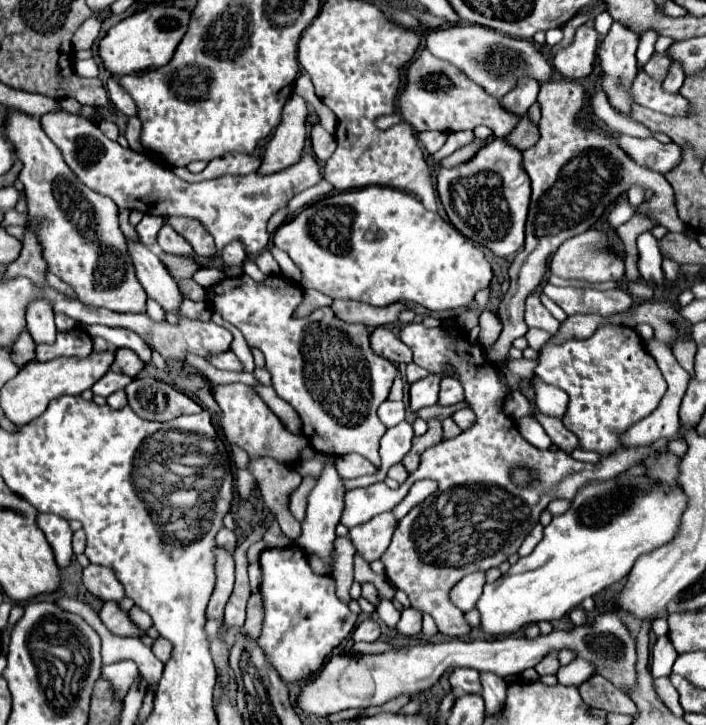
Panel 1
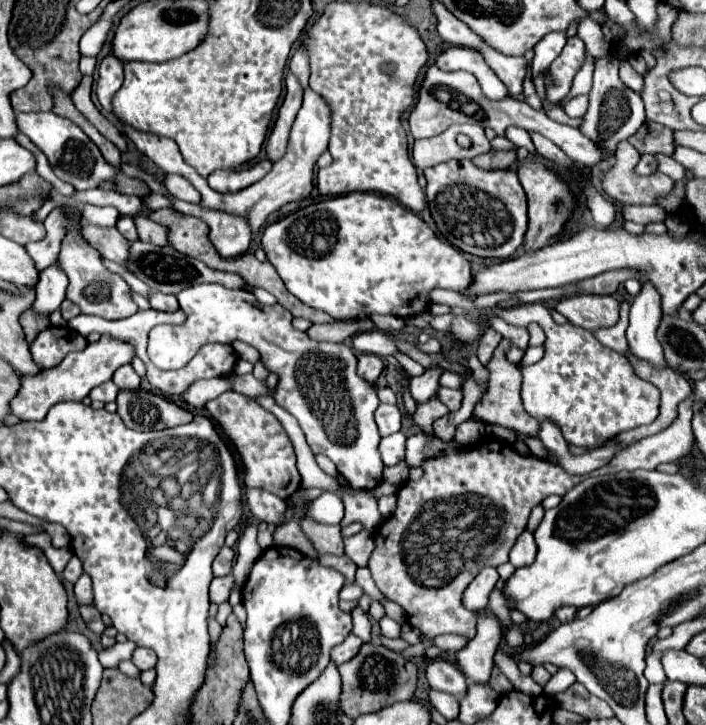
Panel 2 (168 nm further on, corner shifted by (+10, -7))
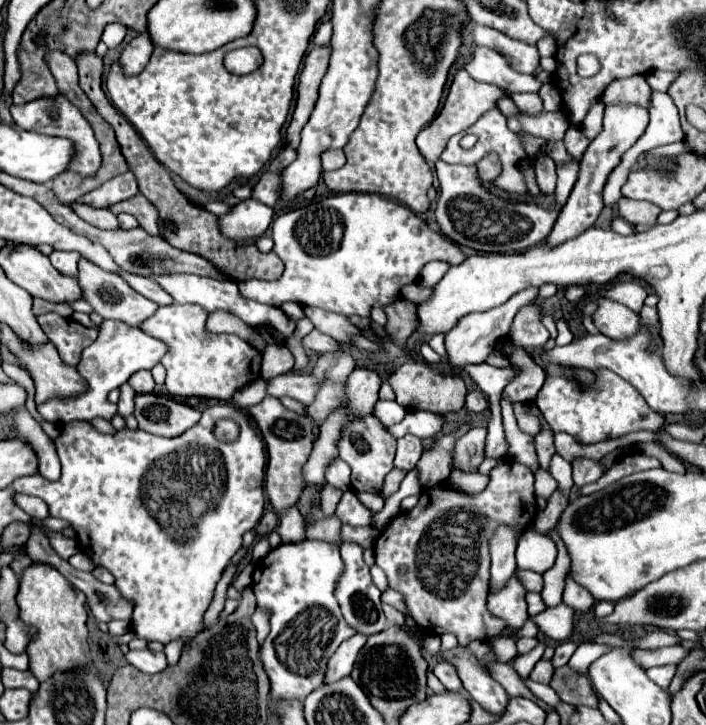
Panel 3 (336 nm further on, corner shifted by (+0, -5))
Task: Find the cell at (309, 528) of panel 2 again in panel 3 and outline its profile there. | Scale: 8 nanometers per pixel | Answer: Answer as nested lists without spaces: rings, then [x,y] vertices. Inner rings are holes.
[[[325,485],[325,487],[323,487],[323,491],[321,491],[321,509],[323,509],[323,513],[325,513],[327,517],[335,513],[335,507],[337,507],[341,495],[343,495],[343,491],[339,491],[339,489],[333,487],[333,485]]]

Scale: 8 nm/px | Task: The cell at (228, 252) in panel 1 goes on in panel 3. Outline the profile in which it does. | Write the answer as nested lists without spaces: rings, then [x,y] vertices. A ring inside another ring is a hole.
[[[249,199],[235,205],[231,213],[219,217],[219,227],[225,237],[239,243],[249,243],[267,231],[271,219],[273,219],[271,207],[255,199]]]

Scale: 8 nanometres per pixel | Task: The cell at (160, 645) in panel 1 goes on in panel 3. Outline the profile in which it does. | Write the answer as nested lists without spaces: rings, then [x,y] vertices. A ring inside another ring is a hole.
[[[143,649],[143,651],[127,651],[125,653],[127,663],[131,663],[133,667],[137,667],[139,671],[147,673],[147,675],[155,675],[167,669],[167,659],[165,653],[157,653],[151,649]]]

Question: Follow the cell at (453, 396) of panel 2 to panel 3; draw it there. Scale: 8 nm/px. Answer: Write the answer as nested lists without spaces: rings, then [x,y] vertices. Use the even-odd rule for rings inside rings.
[[[471,391],[467,395],[467,401],[465,401],[465,407],[469,411],[475,411],[475,413],[483,413],[489,409],[489,401],[487,401],[487,395],[483,395],[483,391]]]

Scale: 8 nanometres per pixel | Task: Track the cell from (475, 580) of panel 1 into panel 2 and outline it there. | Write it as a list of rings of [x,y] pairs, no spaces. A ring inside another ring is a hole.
[[[493,567],[481,569],[481,573],[469,583],[469,587],[463,593],[463,607],[469,611],[479,611],[479,609],[487,607],[489,593],[495,587],[497,579],[499,579],[497,569],[493,569]]]

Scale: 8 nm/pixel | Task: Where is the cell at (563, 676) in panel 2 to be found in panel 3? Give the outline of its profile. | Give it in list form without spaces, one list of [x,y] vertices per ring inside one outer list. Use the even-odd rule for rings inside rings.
[[[583,643],[577,647],[577,651],[573,653],[573,657],[571,657],[571,661],[569,661],[569,667],[571,669],[575,669],[577,673],[581,673],[581,675],[585,675],[587,673],[587,669],[589,669],[589,665],[595,661],[595,659],[599,659],[603,653],[607,653],[609,649],[605,647],[605,645],[589,645],[589,647],[585,647]]]

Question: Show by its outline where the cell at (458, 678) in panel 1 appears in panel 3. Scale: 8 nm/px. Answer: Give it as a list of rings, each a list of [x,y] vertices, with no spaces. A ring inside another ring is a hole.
[[[439,661],[439,663],[433,667],[433,673],[435,673],[437,679],[445,685],[445,689],[449,689],[449,691],[463,691],[461,679],[457,677],[457,671],[455,671],[455,667],[451,667],[451,663]]]

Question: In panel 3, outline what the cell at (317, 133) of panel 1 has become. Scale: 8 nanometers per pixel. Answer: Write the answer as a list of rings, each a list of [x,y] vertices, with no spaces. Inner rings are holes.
[[[327,149],[321,153],[321,163],[323,163],[323,171],[333,171],[343,167],[345,155],[341,149]]]

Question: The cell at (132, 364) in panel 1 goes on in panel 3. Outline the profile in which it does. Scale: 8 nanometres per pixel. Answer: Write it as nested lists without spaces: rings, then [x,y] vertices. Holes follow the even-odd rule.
[[[137,371],[135,375],[131,375],[131,379],[127,381],[137,393],[151,393],[155,387],[155,381],[151,377],[151,371]]]

